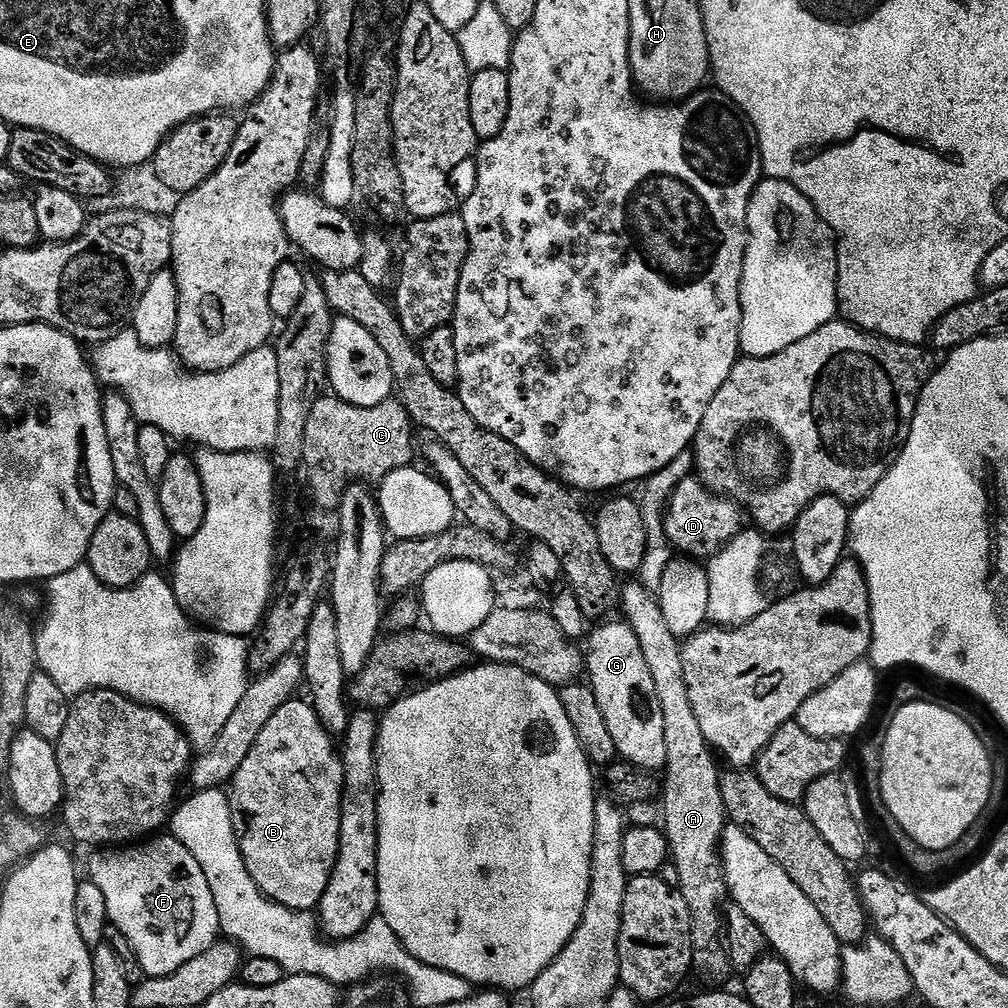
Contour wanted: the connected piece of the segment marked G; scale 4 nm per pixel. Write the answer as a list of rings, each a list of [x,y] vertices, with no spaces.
[[[623,619],[611,620],[597,623],[586,637],[586,680],[594,698],[598,698],[598,710],[606,718],[606,730],[614,738],[617,757],[655,773],[666,762],[666,722],[662,722],[658,690],[654,690],[650,666],[642,658],[642,646],[638,646],[632,627]]]

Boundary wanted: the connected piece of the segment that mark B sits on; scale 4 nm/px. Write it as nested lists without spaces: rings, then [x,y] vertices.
[[[293,698],[287,700],[282,706],[278,706],[274,718],[270,718],[270,722],[266,722],[262,734],[258,734],[258,742],[254,742],[250,754],[246,754],[246,762],[242,762],[242,766],[238,766],[237,772],[232,776],[228,801],[232,811],[236,841],[240,847],[244,865],[246,870],[250,870],[250,878],[254,878],[258,890],[262,890],[262,894],[266,894],[274,902],[292,908],[295,912],[312,912],[319,905],[322,894],[326,894],[326,886],[330,882],[338,858],[340,811],[342,810],[342,790],[344,789],[344,761],[338,751],[337,741],[318,722],[318,714],[312,709],[311,703],[307,699],[300,699]]]

